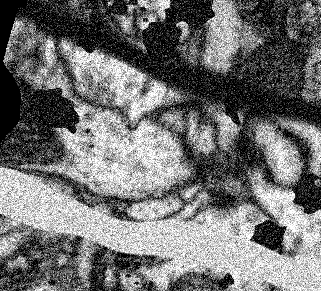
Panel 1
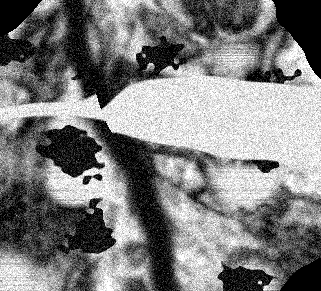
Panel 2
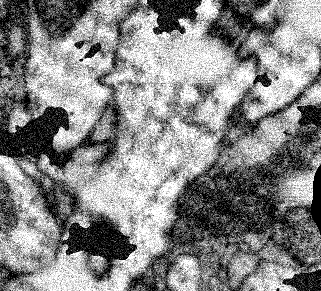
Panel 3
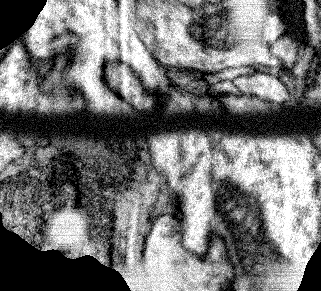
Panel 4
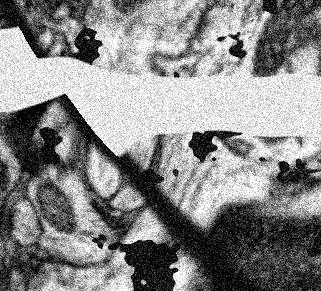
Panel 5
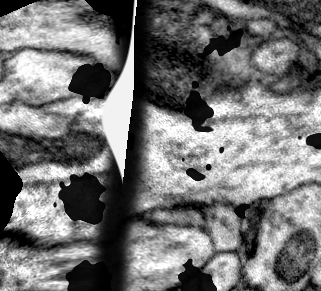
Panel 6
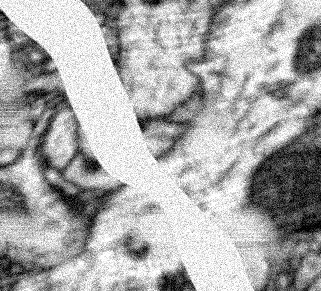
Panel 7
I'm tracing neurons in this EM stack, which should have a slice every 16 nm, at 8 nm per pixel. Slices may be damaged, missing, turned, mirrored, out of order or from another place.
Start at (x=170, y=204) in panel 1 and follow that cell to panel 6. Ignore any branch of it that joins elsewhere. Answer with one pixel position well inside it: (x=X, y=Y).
(x=222, y=274)

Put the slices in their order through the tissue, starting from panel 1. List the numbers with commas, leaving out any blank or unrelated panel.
1, 4, 3, 7, 2, 5, 6

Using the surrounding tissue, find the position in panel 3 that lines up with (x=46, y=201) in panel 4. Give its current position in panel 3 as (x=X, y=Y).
(x=294, y=221)

